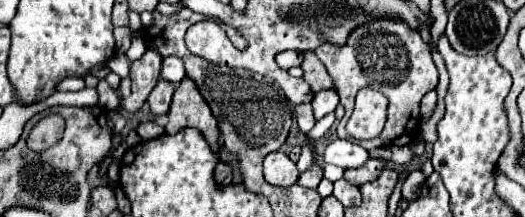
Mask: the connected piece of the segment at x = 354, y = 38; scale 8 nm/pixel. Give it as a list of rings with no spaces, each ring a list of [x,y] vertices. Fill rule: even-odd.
[[[372,18],[366,24],[354,28],[348,34],[344,46],[322,44],[314,50],[314,54],[326,66],[340,96],[340,104],[346,108],[344,118],[338,122],[338,138],[348,140],[344,126],[352,114],[356,92],[364,86],[374,86],[388,98],[386,126],[378,140],[360,140],[358,144],[366,150],[372,150],[392,144],[406,146],[416,140],[420,126],[420,100],[438,84],[438,70],[432,62],[432,54],[416,30],[412,30],[400,18]]]

